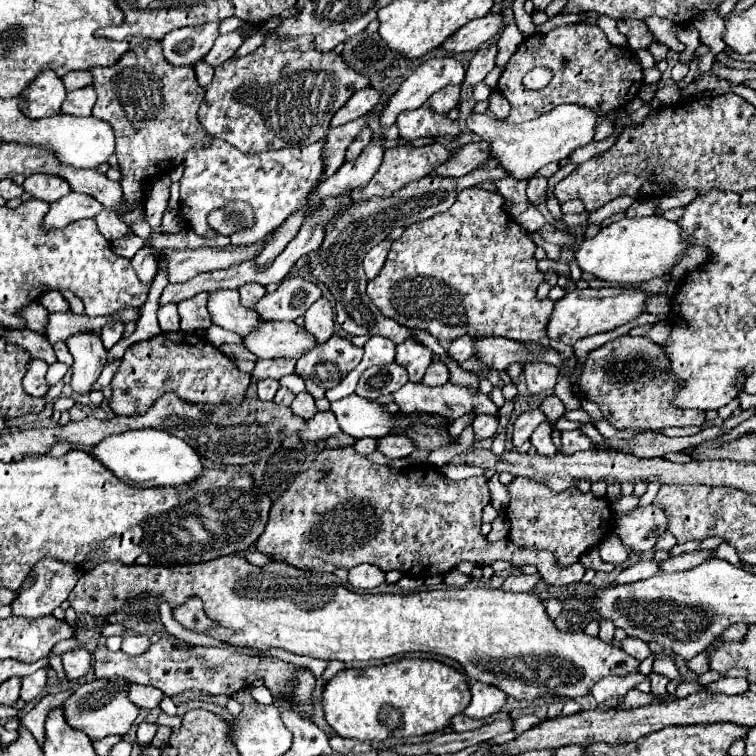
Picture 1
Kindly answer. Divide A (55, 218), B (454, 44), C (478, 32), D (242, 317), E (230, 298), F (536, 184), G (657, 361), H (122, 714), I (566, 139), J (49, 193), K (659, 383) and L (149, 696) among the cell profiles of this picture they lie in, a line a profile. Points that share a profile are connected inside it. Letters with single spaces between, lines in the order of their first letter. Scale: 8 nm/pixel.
A
B C
D E
F
G K
H
I
J
L

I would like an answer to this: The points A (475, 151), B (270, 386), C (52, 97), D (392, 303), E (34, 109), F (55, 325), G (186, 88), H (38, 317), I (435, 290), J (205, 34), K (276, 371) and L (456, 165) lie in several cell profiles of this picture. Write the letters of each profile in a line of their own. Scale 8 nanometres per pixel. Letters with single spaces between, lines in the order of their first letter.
A L
B
C E
D I
F
G
H
J
K

